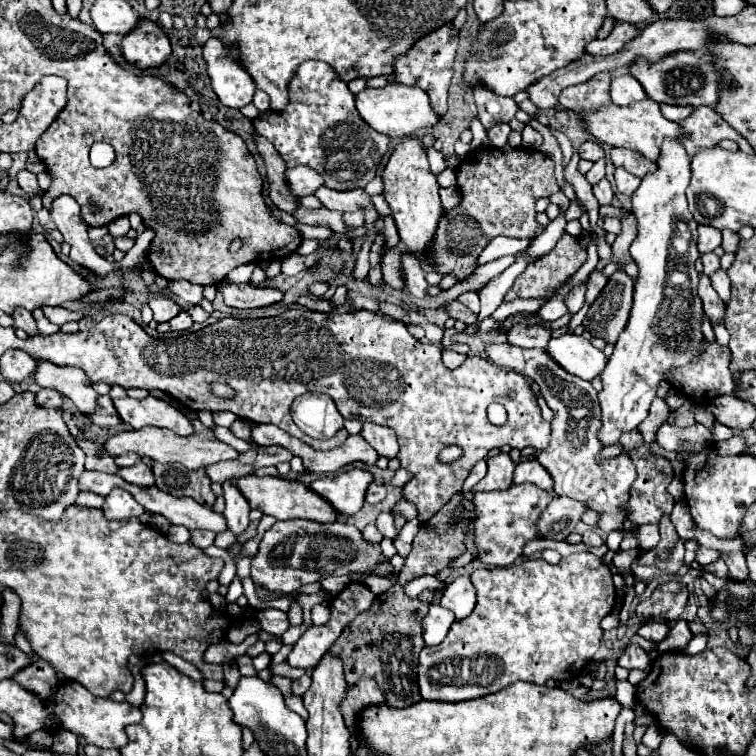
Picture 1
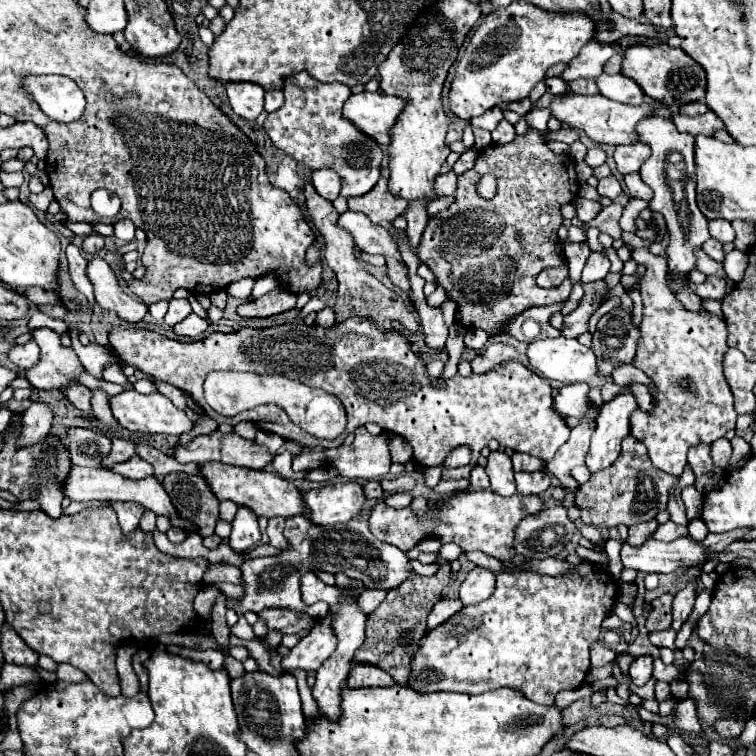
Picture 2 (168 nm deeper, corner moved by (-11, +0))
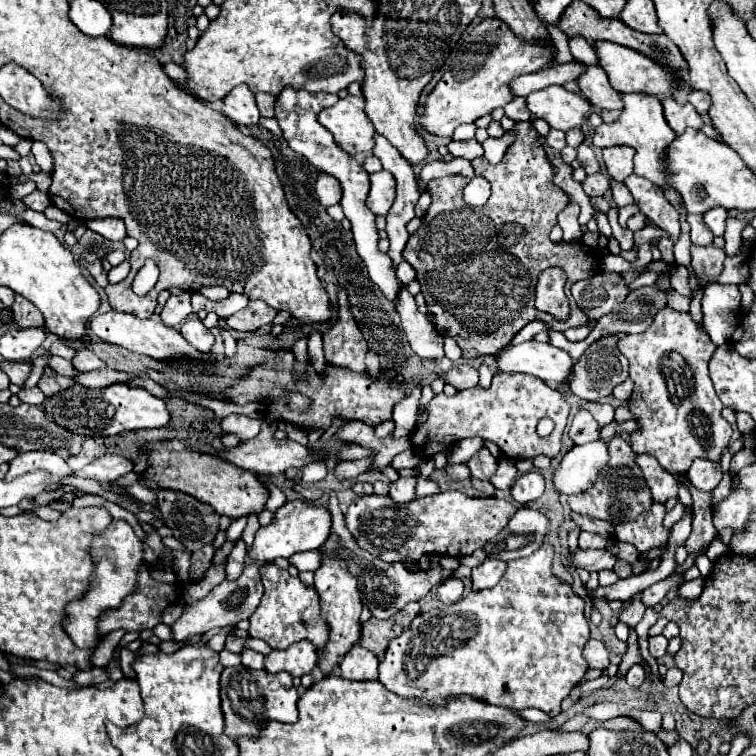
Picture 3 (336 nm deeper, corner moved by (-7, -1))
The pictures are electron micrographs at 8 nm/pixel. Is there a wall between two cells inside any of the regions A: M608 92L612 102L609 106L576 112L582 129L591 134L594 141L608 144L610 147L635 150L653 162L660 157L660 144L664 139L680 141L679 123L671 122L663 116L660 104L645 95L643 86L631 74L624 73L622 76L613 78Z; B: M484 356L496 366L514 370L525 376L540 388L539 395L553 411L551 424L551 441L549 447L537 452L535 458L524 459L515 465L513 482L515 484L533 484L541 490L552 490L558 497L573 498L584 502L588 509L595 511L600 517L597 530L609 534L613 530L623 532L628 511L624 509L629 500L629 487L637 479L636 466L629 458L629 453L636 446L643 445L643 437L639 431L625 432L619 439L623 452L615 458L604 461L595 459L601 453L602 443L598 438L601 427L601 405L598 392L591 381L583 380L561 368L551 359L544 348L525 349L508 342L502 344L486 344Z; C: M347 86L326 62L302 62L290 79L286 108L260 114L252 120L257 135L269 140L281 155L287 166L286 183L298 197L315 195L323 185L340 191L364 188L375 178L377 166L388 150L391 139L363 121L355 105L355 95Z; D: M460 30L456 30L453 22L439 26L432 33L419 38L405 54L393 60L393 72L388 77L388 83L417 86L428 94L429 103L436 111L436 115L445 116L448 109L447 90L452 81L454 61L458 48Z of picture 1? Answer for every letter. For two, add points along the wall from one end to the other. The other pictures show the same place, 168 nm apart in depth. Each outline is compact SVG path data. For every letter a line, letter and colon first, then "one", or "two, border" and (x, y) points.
A: two, border (647, 98), (645, 97), (629, 105), (611, 103)
B: two, border (535, 458), (552, 479), (552, 488)
C: two, border (287, 168), (300, 164), (306, 165), (320, 175), (324, 184)
D: one

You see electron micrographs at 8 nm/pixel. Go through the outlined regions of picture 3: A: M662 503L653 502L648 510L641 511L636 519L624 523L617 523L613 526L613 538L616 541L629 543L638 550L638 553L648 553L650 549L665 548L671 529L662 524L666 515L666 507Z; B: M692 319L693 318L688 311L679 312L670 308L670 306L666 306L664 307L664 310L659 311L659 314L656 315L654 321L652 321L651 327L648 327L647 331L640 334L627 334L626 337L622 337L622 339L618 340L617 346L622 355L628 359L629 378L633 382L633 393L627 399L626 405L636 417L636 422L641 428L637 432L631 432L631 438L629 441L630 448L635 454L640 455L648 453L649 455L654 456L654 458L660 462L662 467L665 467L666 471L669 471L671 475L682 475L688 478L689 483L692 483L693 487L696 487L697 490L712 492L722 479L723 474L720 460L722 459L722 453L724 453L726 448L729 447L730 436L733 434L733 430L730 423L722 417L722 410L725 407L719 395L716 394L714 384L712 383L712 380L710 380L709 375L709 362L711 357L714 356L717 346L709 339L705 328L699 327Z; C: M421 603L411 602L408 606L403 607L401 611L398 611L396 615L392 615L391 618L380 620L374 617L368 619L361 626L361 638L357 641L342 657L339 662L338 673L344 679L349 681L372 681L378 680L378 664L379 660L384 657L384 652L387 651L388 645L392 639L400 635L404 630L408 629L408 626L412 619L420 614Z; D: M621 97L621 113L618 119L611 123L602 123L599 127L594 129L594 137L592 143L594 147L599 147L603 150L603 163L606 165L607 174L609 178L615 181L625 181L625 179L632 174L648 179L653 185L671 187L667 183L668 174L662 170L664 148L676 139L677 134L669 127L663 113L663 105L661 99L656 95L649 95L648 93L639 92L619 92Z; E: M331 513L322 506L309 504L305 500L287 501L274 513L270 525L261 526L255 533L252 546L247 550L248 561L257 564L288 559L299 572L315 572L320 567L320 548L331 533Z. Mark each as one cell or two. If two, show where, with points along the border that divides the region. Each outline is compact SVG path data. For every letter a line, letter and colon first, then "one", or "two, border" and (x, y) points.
A: one
B: two, border (719, 464), (698, 457), (689, 465), (684, 475)
C: two, border (360, 639), (360, 643), (365, 648), (371, 650), (379, 659)
D: two, border (603, 150), (608, 146), (622, 143), (629, 145), (634, 151), (632, 157), (633, 173)
E: two, border (319, 550), (296, 552), (288, 559)

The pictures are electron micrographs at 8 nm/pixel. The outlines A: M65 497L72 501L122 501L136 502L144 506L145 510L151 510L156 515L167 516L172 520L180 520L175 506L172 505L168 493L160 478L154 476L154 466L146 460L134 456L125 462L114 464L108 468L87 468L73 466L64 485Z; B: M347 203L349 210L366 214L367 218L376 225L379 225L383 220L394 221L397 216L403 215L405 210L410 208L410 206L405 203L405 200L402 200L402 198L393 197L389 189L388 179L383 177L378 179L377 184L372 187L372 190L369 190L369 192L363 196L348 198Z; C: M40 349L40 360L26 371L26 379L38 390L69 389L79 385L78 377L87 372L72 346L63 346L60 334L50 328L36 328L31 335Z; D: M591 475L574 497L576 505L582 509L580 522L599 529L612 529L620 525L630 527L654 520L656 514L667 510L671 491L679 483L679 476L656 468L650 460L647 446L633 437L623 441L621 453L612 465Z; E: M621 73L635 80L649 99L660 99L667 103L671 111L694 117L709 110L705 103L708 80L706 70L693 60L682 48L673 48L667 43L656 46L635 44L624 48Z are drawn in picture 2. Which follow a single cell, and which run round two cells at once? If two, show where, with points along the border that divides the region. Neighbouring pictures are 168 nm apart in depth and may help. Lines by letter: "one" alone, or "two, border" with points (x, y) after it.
A: two, border (109, 468), (124, 477), (132, 479), (153, 475)
B: one
C: one
D: one
E: two, border (704, 101), (698, 100), (686, 103), (675, 111)

